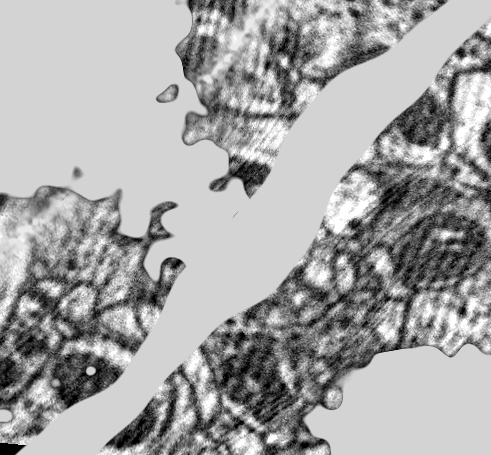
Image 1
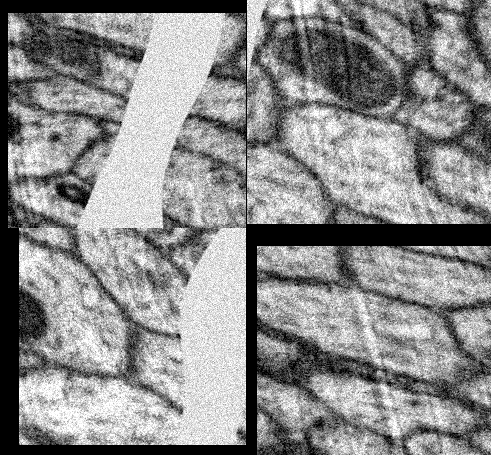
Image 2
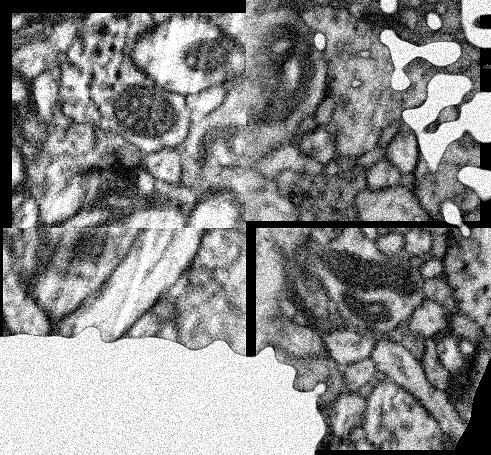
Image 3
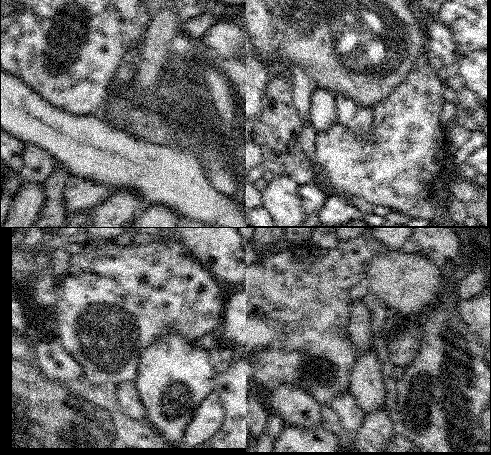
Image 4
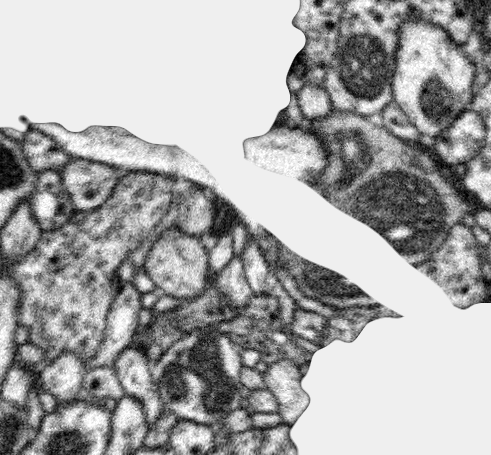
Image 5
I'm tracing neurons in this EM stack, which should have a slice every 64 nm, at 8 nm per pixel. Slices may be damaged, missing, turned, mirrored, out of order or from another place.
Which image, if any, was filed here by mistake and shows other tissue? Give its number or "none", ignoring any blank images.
2

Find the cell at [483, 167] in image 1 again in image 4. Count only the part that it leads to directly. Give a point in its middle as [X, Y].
[172, 379]

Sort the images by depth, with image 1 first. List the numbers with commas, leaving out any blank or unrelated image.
1, 5, 3, 4

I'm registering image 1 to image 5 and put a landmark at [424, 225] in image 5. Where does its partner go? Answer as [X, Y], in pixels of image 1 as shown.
[463, 255]

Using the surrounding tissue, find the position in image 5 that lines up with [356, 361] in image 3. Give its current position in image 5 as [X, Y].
[118, 379]

